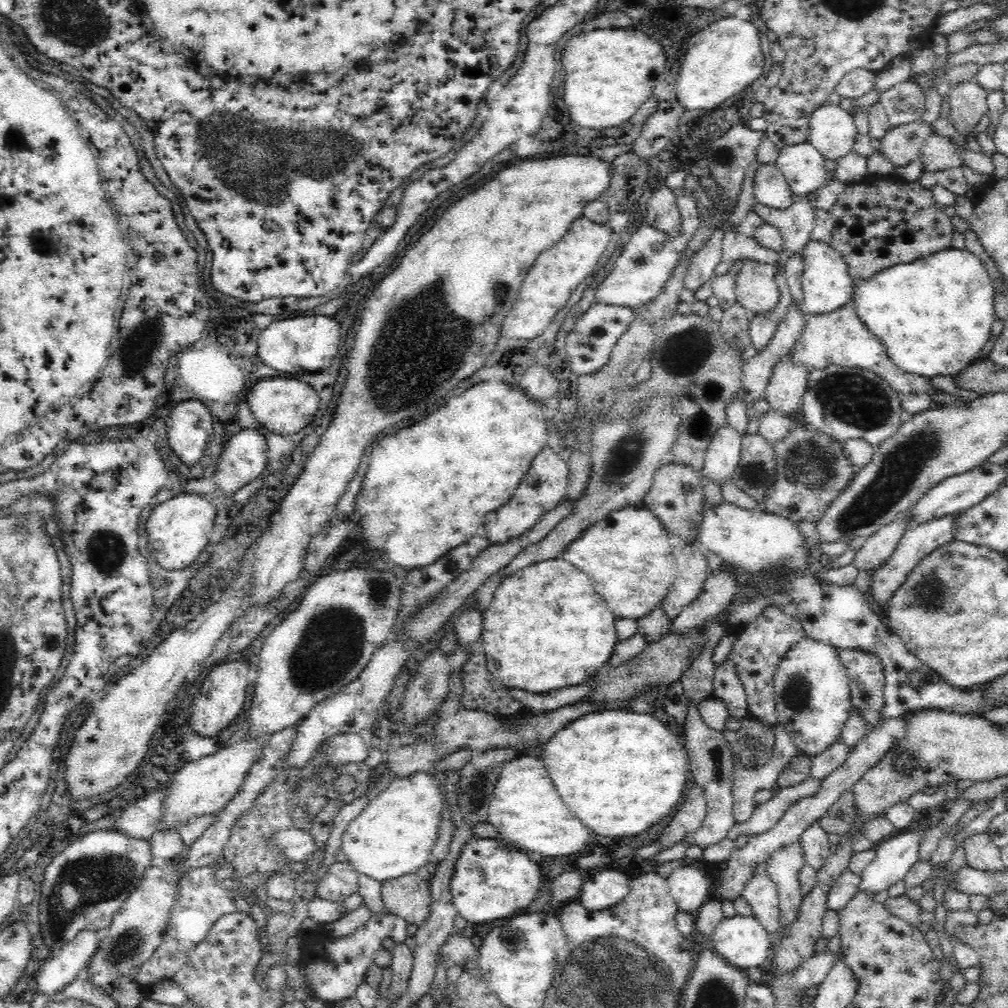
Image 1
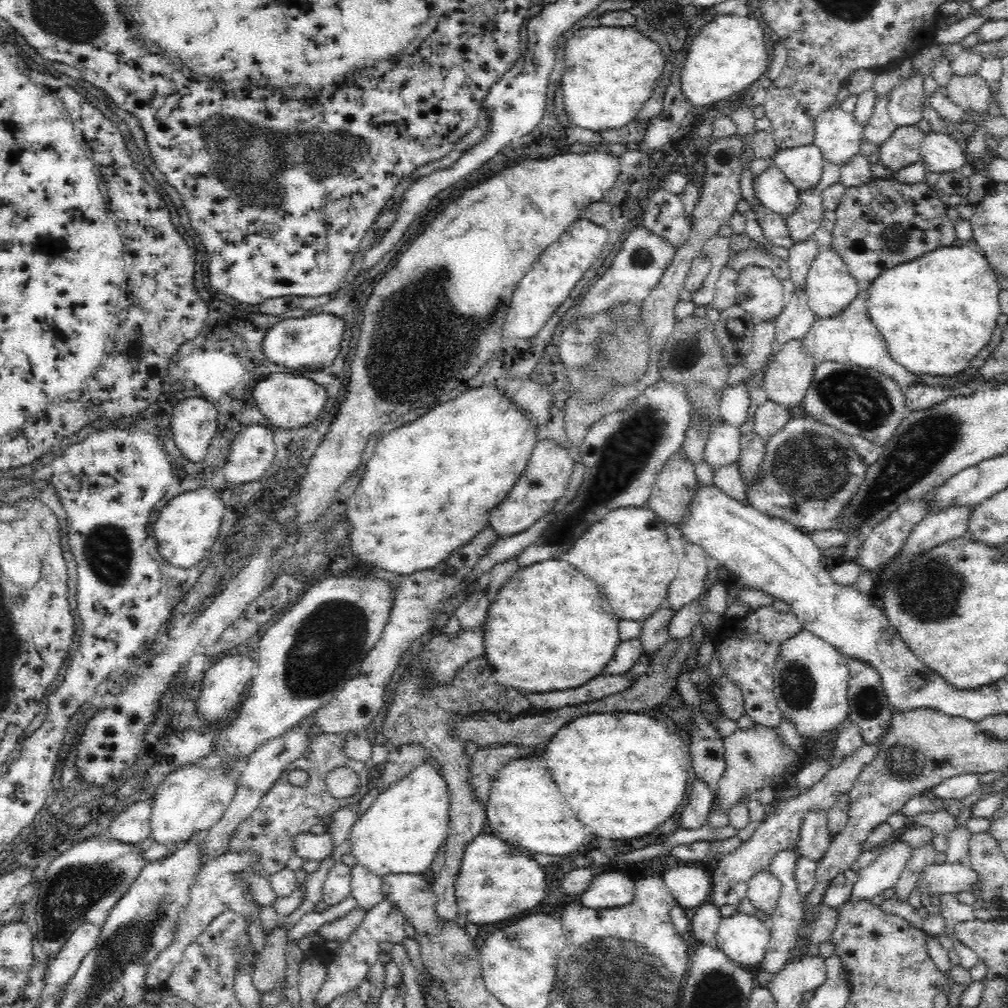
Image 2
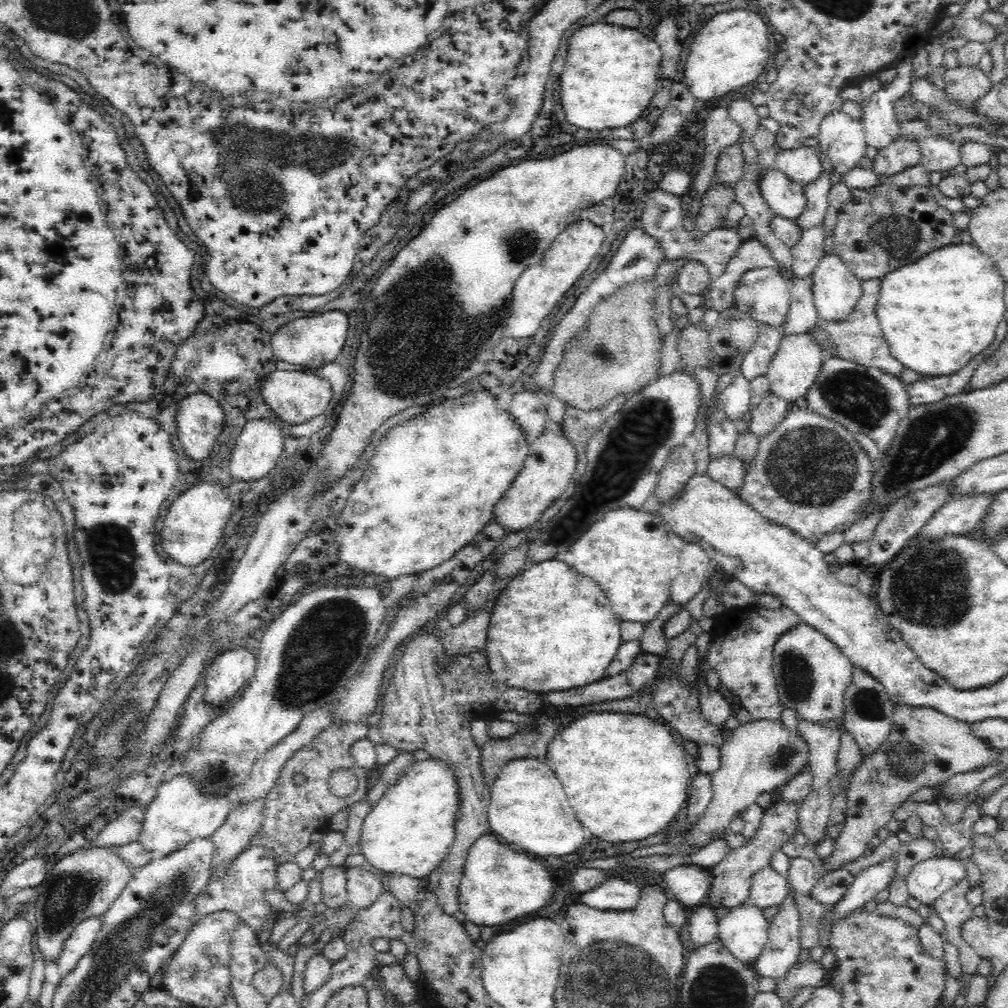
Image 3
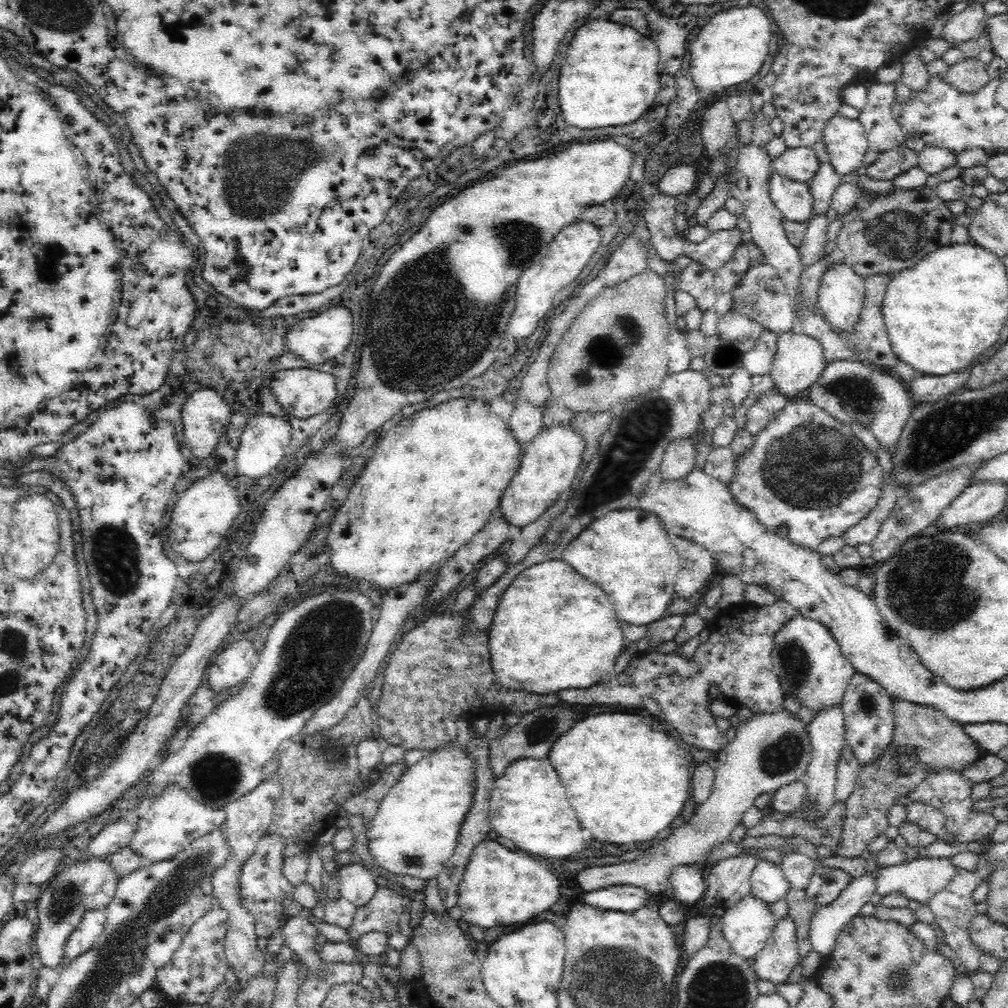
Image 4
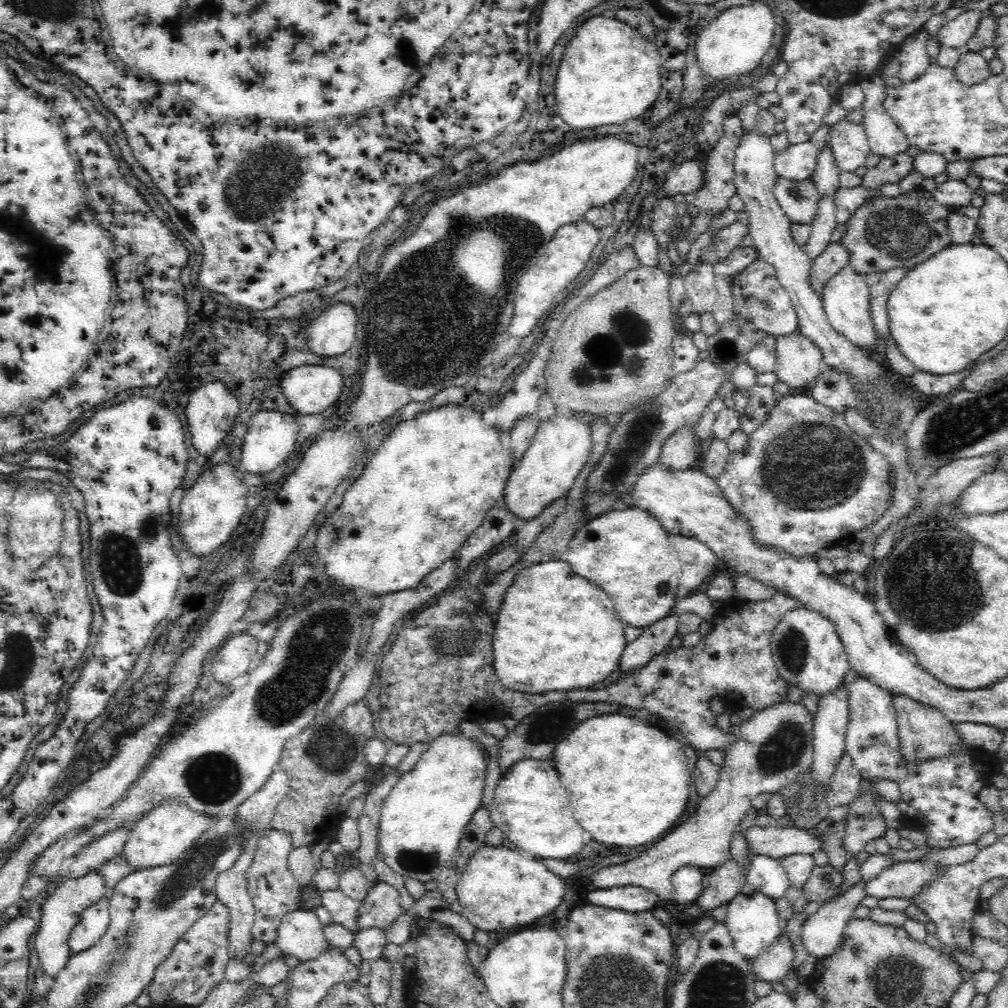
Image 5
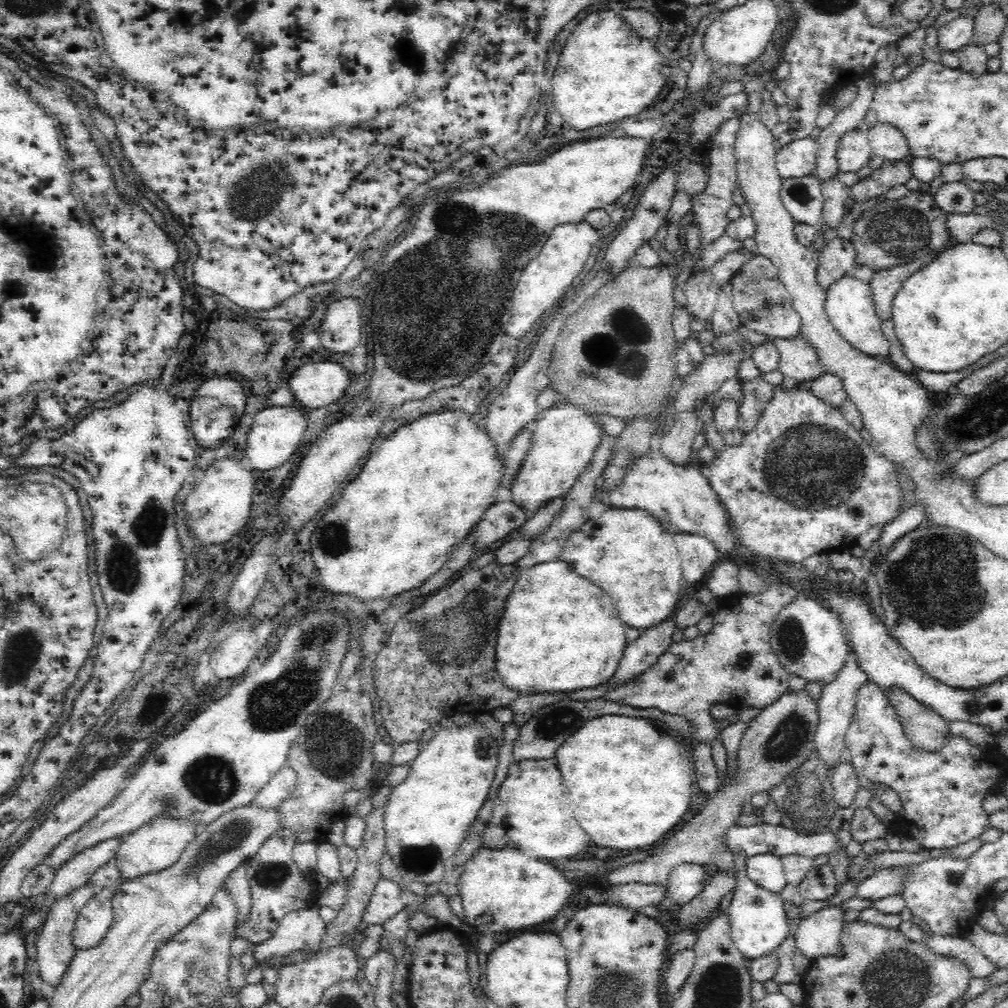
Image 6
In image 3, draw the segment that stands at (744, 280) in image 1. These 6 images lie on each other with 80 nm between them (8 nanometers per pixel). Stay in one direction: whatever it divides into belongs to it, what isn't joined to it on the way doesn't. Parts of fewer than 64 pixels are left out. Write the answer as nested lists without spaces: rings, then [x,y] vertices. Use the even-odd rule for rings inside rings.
[[[768,267],[748,269],[737,284],[734,307],[750,315],[759,324],[780,330],[788,322],[790,290],[790,283],[776,269]]]

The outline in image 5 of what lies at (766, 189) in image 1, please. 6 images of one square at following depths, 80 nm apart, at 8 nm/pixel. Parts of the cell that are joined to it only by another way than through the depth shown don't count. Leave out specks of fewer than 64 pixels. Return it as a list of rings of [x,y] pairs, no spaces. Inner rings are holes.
[[[779,177],[774,192],[780,207],[793,223],[811,225],[814,222],[821,200],[814,179],[792,181]]]

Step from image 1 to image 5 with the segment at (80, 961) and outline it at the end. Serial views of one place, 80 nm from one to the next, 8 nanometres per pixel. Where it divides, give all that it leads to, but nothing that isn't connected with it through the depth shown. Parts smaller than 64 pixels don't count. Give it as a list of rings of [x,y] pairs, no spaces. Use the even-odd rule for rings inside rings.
[[[110,895],[84,908],[80,920],[69,935],[67,945],[72,954],[84,952],[95,946],[110,927]]]

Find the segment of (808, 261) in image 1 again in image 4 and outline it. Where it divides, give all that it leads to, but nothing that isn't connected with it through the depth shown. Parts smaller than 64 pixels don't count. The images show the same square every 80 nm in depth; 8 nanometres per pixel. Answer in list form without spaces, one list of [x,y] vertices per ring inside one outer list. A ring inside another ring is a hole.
[[[842,262],[822,276],[816,306],[838,333],[852,335],[860,322],[865,296],[863,277]]]

